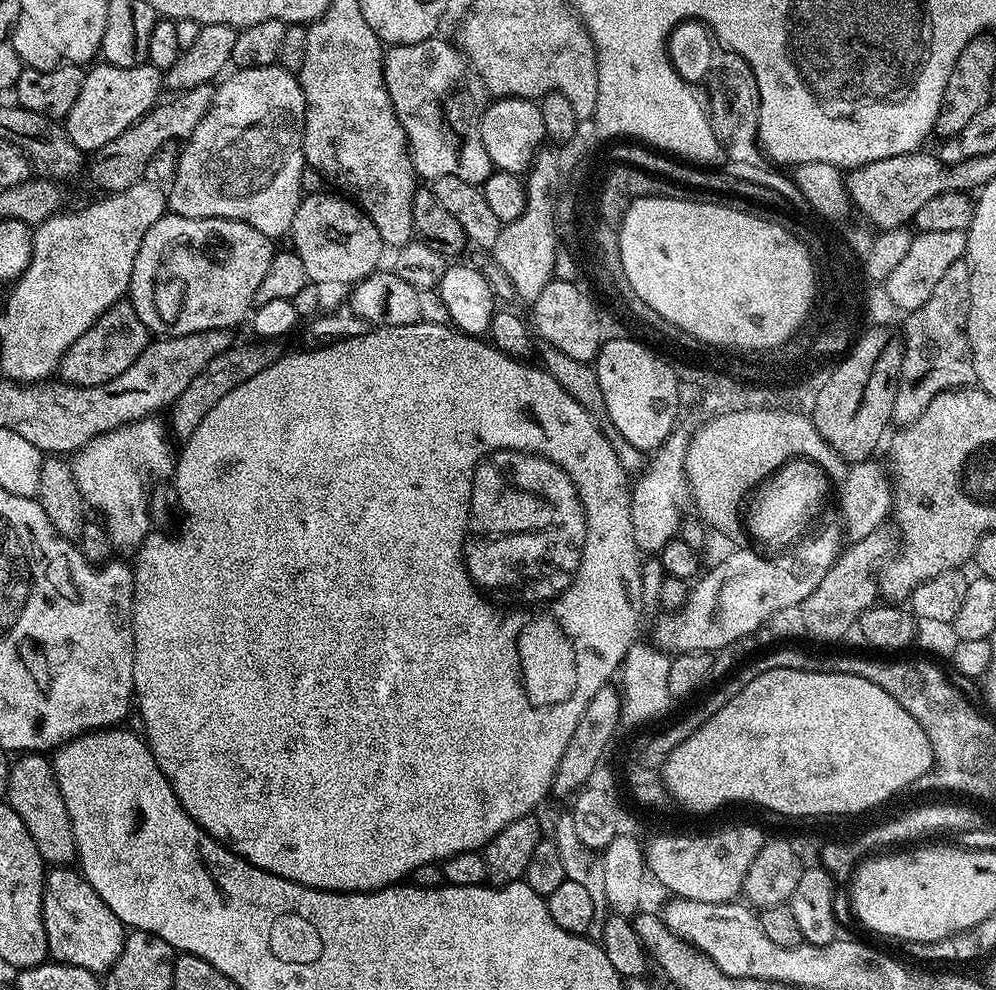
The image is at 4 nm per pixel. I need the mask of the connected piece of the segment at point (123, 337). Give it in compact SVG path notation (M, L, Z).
M121 302L102 313L94 326L90 326L90 330L86 330L86 334L82 334L82 338L78 338L78 342L74 342L70 350L66 350L66 354L60 359L59 379L63 383L74 384L77 388L105 384L110 382L110 378L118 378L122 370L130 370L138 354L142 354L149 343L148 328L139 320L130 303Z

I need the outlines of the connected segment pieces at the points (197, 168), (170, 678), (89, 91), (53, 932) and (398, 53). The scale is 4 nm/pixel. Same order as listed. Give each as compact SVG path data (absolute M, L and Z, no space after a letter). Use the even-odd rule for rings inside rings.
M279 63L270 66L258 66L257 68L236 68L233 76L225 75L219 81L212 97L212 105L207 114L198 122L198 126L192 131L190 139L183 145L184 153L176 164L176 177L172 180L172 189L167 189L168 208L173 213L185 216L190 219L234 219L248 223L255 230L271 238L291 233L294 214L298 210L302 193L299 188L299 178L306 165L304 159L304 95L299 79L293 73L287 72L280 67Z
M421 322L421 323L418 323L418 324L411 324L411 325L410 325L410 326L390 326L390 327L389 327L389 328L381 328L381 327L379 327L379 326L376 326L376 327L373 327L373 328L372 328L372 329L371 329L371 330L369 330L369 332L367 332L367 333L366 333L366 334L362 334L362 335L361 335L361 336L359 336L359 337L358 337L358 338L350 338L350 339L349 339L349 340L343 340L343 341L342 341L342 342L338 342L338 343L337 343L337 344L326 344L326 345L323 345L323 346L317 346L317 347L315 347L315 348L313 348L313 349L311 349L311 350L299 350L299 351L300 351L300 352L292 352L292 353L290 353L290 354L289 354L289 356L288 356L288 353L287 353L287 354L281 354L281 355L280 355L280 357L278 357L278 359L277 359L277 360L275 360L275 362L274 362L274 363L272 363L272 364L271 364L271 365L270 365L270 366L266 366L266 370L262 370L262 371L261 371L261 372L259 372L259 373L258 373L258 374L254 374L254 378L246 378L246 382L242 382L242 386L234 386L234 390L230 390L230 394L226 394L226 398L222 398L222 399L221 399L221 400L219 400L219 401L218 401L218 403L216 403L216 404L215 404L215 405L214 405L214 407L213 407L213 408L212 408L212 409L211 409L211 410L209 410L209 411L208 411L208 413L207 413L207 414L206 414L206 418L202 418L202 422L198 422L198 426L197 426L197 427L196 427L196 429L195 429L195 430L194 430L194 434L190 434L190 435L189 435L189 436L188 436L188 437L186 437L186 439L185 439L185 440L184 440L184 441L183 441L183 444L184 444L184 449L182 449L182 450L181 450L181 452L180 452L180 449L179 449L179 452L178 452L178 459L177 459L177 460L176 460L176 461L175 461L175 464L174 464L174 469L175 469L175 468L176 468L176 500L177 500L177 502L178 502L178 503L180 503L180 512L181 512L181 514L182 514L182 515L184 515L184 521L182 521L182 522L181 522L181 524L180 524L180 529L178 529L178 530L177 530L177 532L176 532L176 536L163 536L163 534L162 534L162 533L160 533L160 532L156 532L156 530L152 530L152 531L149 531L149 534L148 534L148 537L146 537L146 538L145 538L145 540L143 540L143 541L142 541L142 543L140 543L140 546L139 546L139 549L138 549L138 551L137 551L137 552L136 552L136 553L135 553L135 556L136 556L136 555L137 555L137 556L136 556L136 560L135 560L135 559L134 559L134 567L133 567L133 569L132 569L132 573L133 573L133 574L134 574L134 598L133 598L133 599L132 599L132 633L133 633L133 634L134 634L134 686L135 686L135 687L136 687L136 691L135 691L135 695L136 695L136 696L137 696L137 697L138 697L138 712L139 712L139 708L140 708L140 720L141 720L141 722L142 722L142 723L144 723L144 732L145 732L145 733L144 733L144 732L143 732L143 735L144 735L144 736L145 736L145 737L146 737L146 743L147 743L147 746L148 746L148 748L149 748L149 749L150 749L150 751L152 751L152 753L153 753L153 754L154 754L154 758L155 758L155 759L156 759L156 761L157 761L157 762L158 762L158 766L159 766L159 767L160 767L160 769L161 769L161 770L162 770L162 774L166 774L166 778L167 778L167 779L168 779L168 781L169 781L169 782L170 782L170 786L171 786L171 787L172 787L172 789L173 789L173 790L174 790L174 794L175 794L175 795L176 795L176 797L177 797L177 798L178 798L178 802L182 802L182 806L183 806L183 807L184 807L184 809L185 809L185 810L186 810L186 814L190 814L190 818L191 818L191 819L192 819L192 821L193 821L193 822L194 822L194 823L196 823L196 824L197 824L197 826L199 826L199 828L202 828L202 829L204 829L204 831L205 831L205 832L207 832L207 833L208 833L208 835L209 835L209 836L213 836L213 838L215 838L215 840L218 840L218 841L220 841L220 843L222 843L222 844L225 844L225 846L227 846L227 847L228 847L228 848L229 848L229 850L231 850L231 852L234 852L234 853L236 853L236 855L238 855L238 856L240 856L240 857L241 857L241 858L242 858L242 859L243 859L243 860L245 860L245 861L246 861L246 862L247 862L247 863L248 863L248 864L253 864L253 865L254 865L254 866L258 866L258 867L259 867L259 868L261 868L261 869L262 869L262 870L266 870L266 871L267 871L267 872L269 872L269 873L270 873L270 874L274 874L274 875L275 875L275 876L281 876L281 877L282 877L282 878L286 878L286 879L287 879L287 880L289 880L289 881L290 881L290 882L298 882L298 883L299 883L299 884L301 884L301 885L302 885L302 886L310 886L310 887L311 887L311 888L321 888L321 889L322 889L322 890L326 890L326 891L327 891L327 892L377 892L377 890L378 890L378 889L380 889L380 888L390 888L390 887L393 887L393 886L395 886L395 885L397 885L397 884L399 884L399 883L401 883L401 881L403 881L403 880L404 880L404 879L405 879L405 878L408 878L408 877L411 877L411 874L412 874L412 872L413 872L413 871L414 871L414 870L418 870L418 866L426 866L426 865L427 865L427 864L440 864L440 863L441 863L441 862L445 862L445 861L448 861L448 860L449 860L449 859L451 859L451 857L452 857L452 856L454 856L454 855L460 855L460 854L462 854L462 853L463 853L463 852L475 852L475 851L477 851L477 850L480 850L480 849L483 849L483 848L484 848L484 847L485 847L485 845L486 845L486 844L488 844L488 843L490 843L490 842L491 842L491 840L492 840L492 839L494 839L494 837L495 837L495 836L496 836L496 835L498 835L498 834L499 834L499 832L500 832L500 831L502 831L502 830L504 830L504 829L505 829L505 828L506 828L506 826L509 826L509 824L510 824L510 823L512 823L512 822L514 822L514 820L515 820L515 819L518 819L518 818L522 818L522 817L523 817L523 816L530 816L530 815L533 815L533 813L535 813L535 812L536 812L536 811L537 811L537 809L535 809L535 808L536 808L536 807L538 807L538 806L539 806L539 804L540 804L540 803L542 803L542 802L543 802L543 800L544 800L544 795L545 795L545 796L546 796L546 797L547 797L547 796L548 796L548 795L549 795L549 793L551 793L551 790L552 790L552 783L553 783L553 782L554 782L554 778L555 778L555 777L556 777L556 771L557 771L557 770L558 770L558 762L562 762L562 754L566 754L566 746L567 746L567 744L568 744L568 743L570 743L570 738L571 738L571 737L572 737L572 736L573 736L573 735L574 735L574 730L575 730L575 729L576 729L576 728L577 728L577 726L578 726L578 718L582 718L582 714L583 714L583 713L584 713L584 711L585 711L585 710L586 710L586 706L590 706L590 698L594 698L594 694L598 694L598 690L602 690L602 689L603 689L603 688L607 688L607 687L609 687L609 684L610 684L610 681L611 681L611 680L608 680L608 679L610 679L610 678L611 678L611 676L612 676L612 675L614 675L614 677L615 677L615 676L616 676L616 675L617 675L617 673L619 673L619 672L620 672L620 671L621 671L621 665L622 665L622 664L623 664L623 663L624 663L624 659L625 659L625 658L626 658L626 657L627 657L627 652L628 652L628 651L629 651L629 650L630 650L630 648L631 648L631 647L632 647L632 646L633 646L633 645L635 645L635 644L636 644L636 643L637 643L637 640L638 640L638 638L636 638L636 635L638 635L638 634L639 634L639 632L640 632L640 615L642 615L642 614L643 614L643 615L645 615L645 612L646 612L646 609L645 609L645 606L644 606L644 604L643 604L643 600L642 600L642 592L643 592L643 574L642 574L642 564L640 564L640 559L642 559L642 553L641 553L641 551L640 551L640 547L639 547L639 546L637 546L637 545L636 545L636 543L635 543L635 542L634 542L634 522L633 522L633 521L632 521L632 515L631 515L631 514L630 514L630 506L631 506L631 505L632 505L632 490L631 490L631 487L630 487L630 474L629 474L629 473L628 473L628 472L627 472L627 471L626 471L626 470L624 470L624 469L623 469L623 468L622 468L622 463L621 463L621 462L618 462L618 457L617 457L617 455L616 455L616 454L614 454L614 449L613 449L613 447L612 447L612 446L610 446L610 442L608 442L608 441L607 441L607 438L606 438L606 434L605 434L605 433L604 433L604 430L603 430L603 427L601 427L601 425L600 425L600 424L599 424L599 423L598 423L598 424L597 424L597 425L596 425L596 424L595 424L595 422L594 422L594 421L592 421L592 420L595 420L595 419L594 419L594 416L593 416L593 413L590 413L590 412L588 412L588 411L587 411L587 410L586 410L586 409L584 409L584 408L583 408L583 406L582 406L582 405L580 405L580 404L579 404L579 402L577 402L577 401L576 401L576 400L575 400L575 399L574 399L574 398L572 398L572 397L571 397L571 396L570 396L570 394L568 394L568 393L567 393L567 392L566 392L566 390L564 390L564 389L563 389L563 388L562 388L562 386L560 386L560 385L559 385L559 384L558 384L558 382L556 382L556 381L555 381L555 380L554 380L554 378L552 378L552 377L551 377L551 375L550 375L550 374L549 374L549 373L548 373L548 372L546 372L546 371L545 371L545 370L544 370L544 368L543 368L543 367L540 367L540 366L537 366L537 365L536 365L536 364L535 364L535 366L536 366L536 368L535 368L535 366L534 366L534 365L532 365L532 364L524 364L524 363L528 363L528 362L525 362L525 361L524 361L524 360L523 360L523 359L520 359L520 358L517 358L517 357L514 357L514 356L508 356L508 355L506 355L506 353L504 353L504 351L502 351L502 349L500 349L500 348L498 348L498 347L496 347L496 345L495 345L495 344L493 344L493 343L491 343L491 342L489 342L489 341L488 341L488 340L487 340L487 339L484 339L484 338L477 338L477 337L475 337L475 336L467 336L467 335L466 335L466 334L465 334L465 333L464 333L464 332L461 332L461 331L459 331L459 330L457 330L457 329L456 329L456 328L455 328L455 327L452 327L452 326L449 326L449 325L448 325L448 324L444 324L444 325L432 325L432 324L426 324L426 323L423 323L423 322Z
M147 62L138 66L93 63L84 73L82 91L79 92L74 106L70 106L70 114L66 117L70 142L74 142L74 146L78 146L82 153L99 153L106 142L114 142L118 134L134 127L147 112L156 107L161 99L160 84L162 88L161 69Z
M52 866L44 878L44 929L48 955L55 963L85 968L97 974L114 966L126 935L126 925L98 898L84 873L72 866Z
M440 39L389 47L384 57L386 90L408 139L412 165L421 181L453 176L483 186L494 169L480 137L482 103L472 89L474 76L463 52L455 43L447 44Z

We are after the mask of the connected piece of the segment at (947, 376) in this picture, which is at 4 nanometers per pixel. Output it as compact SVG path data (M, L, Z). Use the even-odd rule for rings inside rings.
M967 259L954 262L946 274L942 274L938 286L930 298L918 310L907 313L908 320L902 327L904 338L904 361L900 367L900 389L894 402L892 424L913 424L938 394L951 392L954 388L967 388L975 381L976 371L968 341L966 322L970 310L970 266Z

